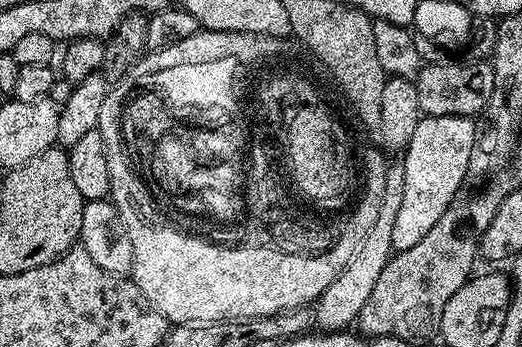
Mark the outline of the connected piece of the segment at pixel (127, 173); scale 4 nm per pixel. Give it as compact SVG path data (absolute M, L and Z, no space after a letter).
M201 29L197 33L193 33L193 37L185 37L185 41L181 41L177 45L169 45L165 49L151 51L144 55L142 59L137 61L137 65L133 65L133 69L129 69L121 78L114 80L113 86L105 97L105 105L101 105L101 117L97 129L105 141L105 149L109 157L109 181L111 182L109 199L110 202L114 203L117 213L129 233L129 241L133 245L133 265L129 275L141 289L141 293L145 293L145 297L151 304L166 317L168 324L225 323L240 319L252 319L253 317L265 317L281 313L285 309L314 304L319 295L325 293L325 289L329 289L329 285L337 277L337 273L341 273L341 269L345 269L349 257L353 257L357 245L361 245L365 233L369 233L373 221L377 221L377 213L381 210L381 193L385 193L385 173L388 169L388 164L383 163L384 152L375 143L373 145L369 140L363 139L361 132L354 131L350 127L351 119L347 116L346 109L339 107L333 92L327 91L330 89L331 83L323 76L322 65L301 44L294 43L293 40L294 38L291 37L278 39L268 35L250 35L244 31L241 33L221 33L220 31Z

